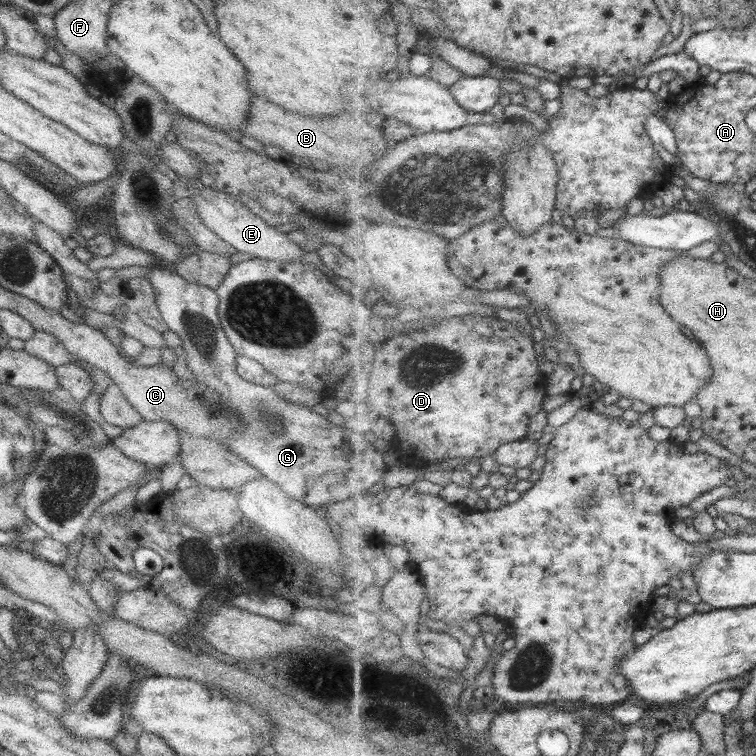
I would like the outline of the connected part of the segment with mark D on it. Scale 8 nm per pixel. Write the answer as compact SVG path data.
M447 314L442 321L427 325L417 330L390 337L384 342L379 343L373 348L372 363L368 370L359 376L353 391L351 400L351 410L359 416L363 416L361 412L361 404L369 402L369 408L373 410L373 414L379 414L381 418L389 418L393 420L393 424L397 426L397 430L393 430L394 448L392 450L393 457L401 459L415 467L424 468L429 464L435 464L440 460L447 458L473 458L473 456L489 456L495 454L496 450L507 444L508 442L524 440L529 432L529 422L533 416L537 416L541 410L546 410L546 401L549 398L547 391L547 376L539 372L539 364L537 364L536 343L532 337L521 332L514 324L499 318L497 315L493 317L481 317L474 315L454 316Z

